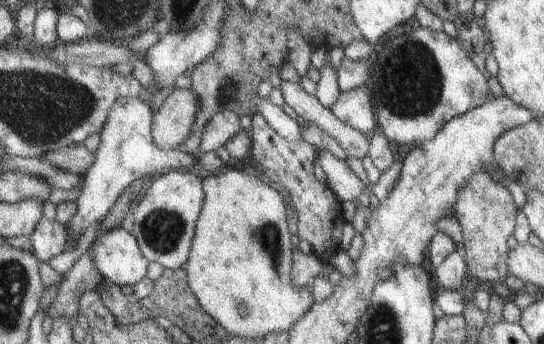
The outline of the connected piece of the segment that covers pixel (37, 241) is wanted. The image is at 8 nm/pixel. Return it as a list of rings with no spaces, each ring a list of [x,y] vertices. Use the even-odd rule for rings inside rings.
[[[45,217],[30,238],[34,253],[39,257],[40,262],[48,263],[67,251],[68,231],[66,231],[66,224],[59,223],[56,219],[50,220]]]

